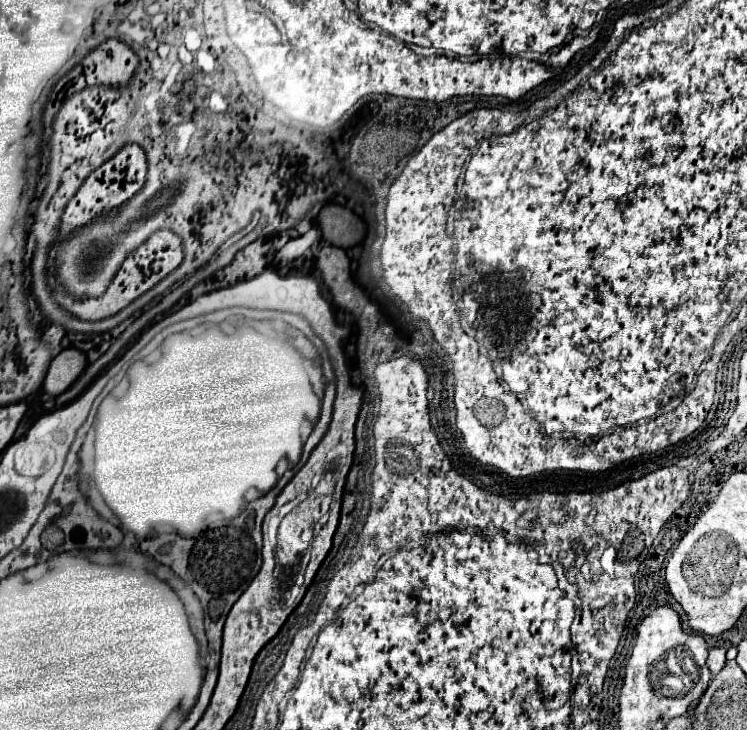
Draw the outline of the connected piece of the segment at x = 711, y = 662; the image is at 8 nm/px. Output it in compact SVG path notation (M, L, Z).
M711 648L709 658L707 658L707 666L713 676L719 674L721 668L725 666L725 648Z

